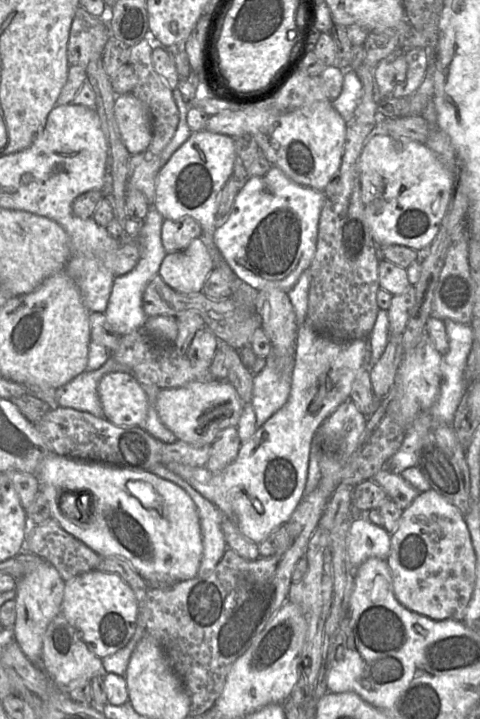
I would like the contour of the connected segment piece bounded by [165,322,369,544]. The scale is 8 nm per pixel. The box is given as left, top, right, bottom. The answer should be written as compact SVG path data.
M307 322L300 324L297 329L289 398L277 412L256 429L250 439L242 443L236 459L219 473L212 473L205 466L193 467L178 462L171 462L165 468L180 476L213 503L222 515L227 516L235 524L244 537L259 544L272 531L287 523L302 501L313 435L330 413L350 399L352 384L359 371L365 367L369 367L367 338L341 340L314 330Z

